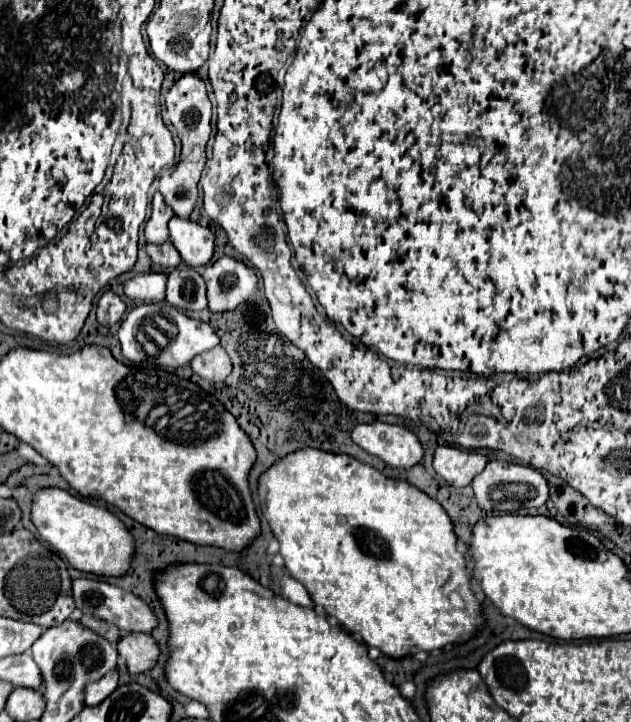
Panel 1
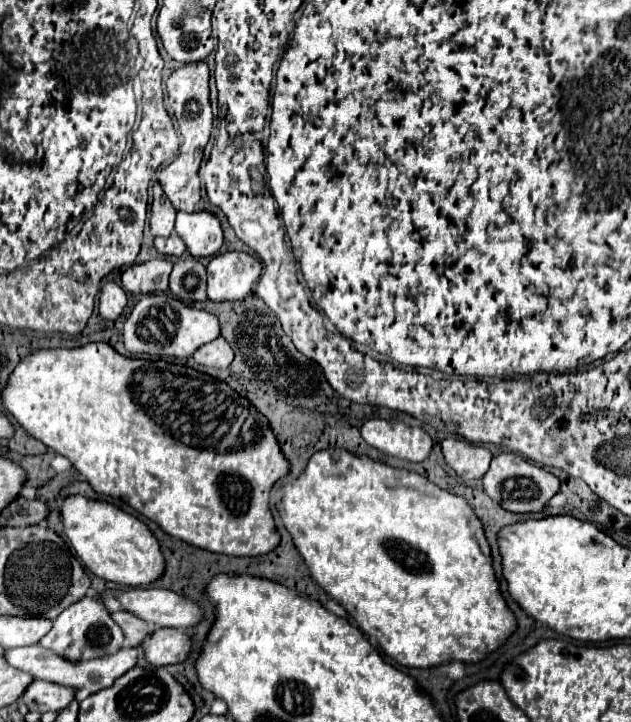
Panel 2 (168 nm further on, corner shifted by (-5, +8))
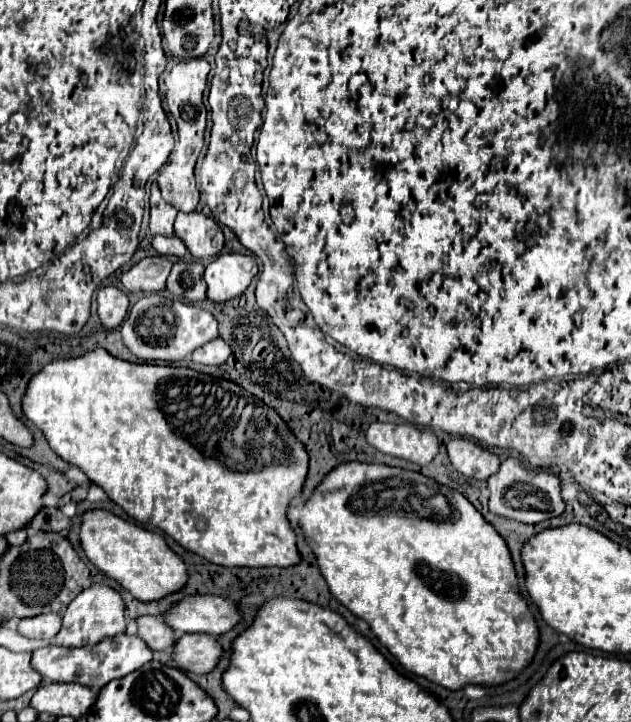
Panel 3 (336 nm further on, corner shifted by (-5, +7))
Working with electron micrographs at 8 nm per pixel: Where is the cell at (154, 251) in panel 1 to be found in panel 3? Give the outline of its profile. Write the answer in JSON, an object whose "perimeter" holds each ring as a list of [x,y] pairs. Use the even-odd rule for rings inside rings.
{"perimeter":[[[172,235],[172,237],[154,237],[154,241],[152,241],[152,247],[160,253],[160,255],[164,255],[164,257],[172,257],[172,259],[182,259],[184,255],[186,255],[186,245],[182,243],[182,239],[178,239],[176,235]]]}

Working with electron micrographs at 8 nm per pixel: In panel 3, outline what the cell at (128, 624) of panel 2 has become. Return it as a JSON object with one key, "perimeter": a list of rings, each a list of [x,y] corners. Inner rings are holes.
{"perimeter":[[[144,615],[136,619],[138,625],[138,635],[140,639],[144,639],[144,643],[154,651],[154,649],[168,649],[172,647],[172,643],[176,641],[172,629],[160,621],[154,615]]]}

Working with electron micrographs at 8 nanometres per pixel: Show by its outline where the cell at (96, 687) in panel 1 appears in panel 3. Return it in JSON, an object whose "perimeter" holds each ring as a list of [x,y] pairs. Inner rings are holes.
{"perimeter":[[[134,620],[127,624],[126,633],[116,635],[116,639],[106,639],[92,647],[58,647],[48,645],[42,649],[36,649],[32,653],[32,667],[42,675],[44,683],[50,681],[62,681],[62,683],[80,683],[92,689],[102,689],[112,679],[120,679],[142,665],[146,665],[152,659],[152,651],[148,645],[138,637],[137,625]]]}

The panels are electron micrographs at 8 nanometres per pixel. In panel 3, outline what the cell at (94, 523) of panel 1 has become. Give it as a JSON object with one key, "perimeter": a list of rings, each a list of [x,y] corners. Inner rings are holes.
{"perimeter":[[[92,509],[82,513],[80,543],[86,557],[110,579],[120,583],[140,601],[154,601],[168,593],[176,593],[188,579],[186,565],[166,545],[162,535],[152,533],[140,525],[124,521],[122,517],[106,511]]]}

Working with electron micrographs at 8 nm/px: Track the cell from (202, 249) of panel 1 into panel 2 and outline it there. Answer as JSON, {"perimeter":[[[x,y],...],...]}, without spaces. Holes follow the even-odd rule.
{"perimeter":[[[178,212],[176,234],[194,258],[214,256],[224,240],[220,220],[210,212]]]}

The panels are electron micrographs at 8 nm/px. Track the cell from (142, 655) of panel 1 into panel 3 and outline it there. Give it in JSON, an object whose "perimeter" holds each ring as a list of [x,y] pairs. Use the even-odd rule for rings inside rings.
{"perimeter":[[[188,633],[174,641],[172,659],[178,669],[186,673],[208,673],[222,655],[222,647],[214,635]]]}

